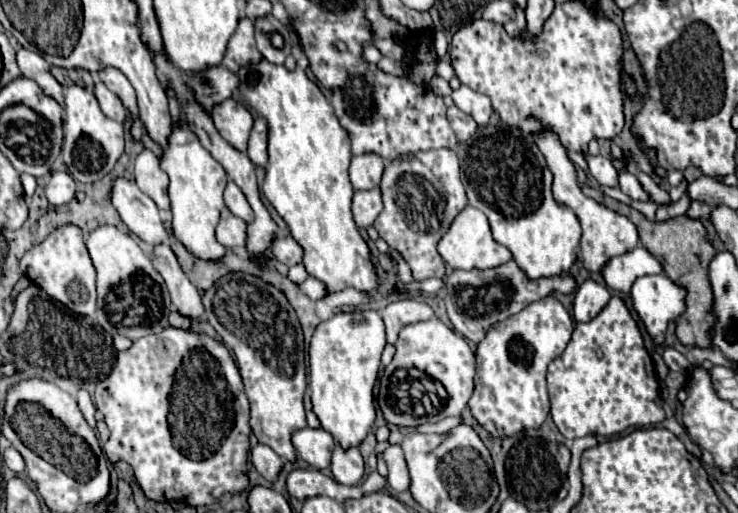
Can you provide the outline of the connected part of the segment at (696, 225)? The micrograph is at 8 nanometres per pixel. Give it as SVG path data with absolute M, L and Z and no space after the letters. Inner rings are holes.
M581 185L583 193L589 195L591 199L595 201L601 201L605 203L609 209L629 217L637 231L639 231L639 239L643 243L645 249L649 249L649 253L659 259L659 263L663 265L665 273L669 275L671 281L675 281L677 285L685 287L687 289L687 299L685 299L685 313L675 321L675 333L677 333L677 339L691 347L691 345L697 345L697 347L709 347L711 343L711 335L709 335L709 329L713 327L713 313L711 313L711 303L713 303L713 293L711 293L711 285L709 285L709 279L707 279L707 265L711 261L711 257L715 255L715 249L713 245L709 243L707 239L707 231L705 227L701 225L699 219L691 219L687 215L681 215L681 217L671 217L671 219L665 219L665 221L649 221L645 219L643 213L639 213L637 209L633 207L627 207L625 203L619 203L607 195L603 195L601 191L589 187L589 185Z

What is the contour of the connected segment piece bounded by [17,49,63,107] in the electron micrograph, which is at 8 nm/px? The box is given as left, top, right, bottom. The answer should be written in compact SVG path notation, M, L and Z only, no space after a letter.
M19 49L17 51L17 63L19 63L19 69L21 69L23 77L33 79L43 89L45 95L51 95L63 107L63 87L49 73L51 65L41 55L37 55L33 51L27 51L27 49Z

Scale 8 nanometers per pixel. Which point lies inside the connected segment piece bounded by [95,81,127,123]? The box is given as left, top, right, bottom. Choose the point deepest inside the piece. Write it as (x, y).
(111, 105)

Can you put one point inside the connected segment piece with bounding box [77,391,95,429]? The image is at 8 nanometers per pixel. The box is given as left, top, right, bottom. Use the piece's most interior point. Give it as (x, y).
(86, 405)

